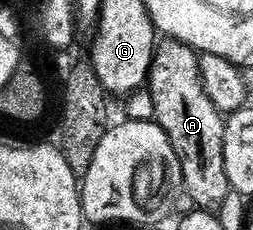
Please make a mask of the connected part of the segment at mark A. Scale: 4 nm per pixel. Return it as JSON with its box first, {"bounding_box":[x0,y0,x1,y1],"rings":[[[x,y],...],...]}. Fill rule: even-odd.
{"bounding_box":[149,41,232,209],"rings":[[[163,41],[151,62],[149,97],[155,106],[154,122],[165,129],[183,166],[183,186],[196,208],[219,209],[232,192],[225,173],[225,119],[209,101],[201,81],[199,55],[184,43]]]}

